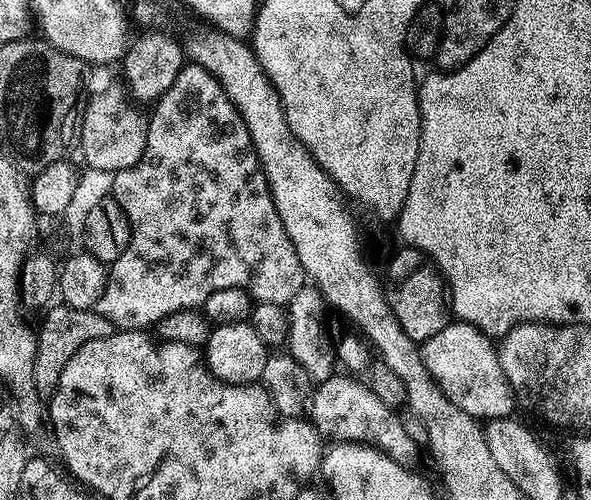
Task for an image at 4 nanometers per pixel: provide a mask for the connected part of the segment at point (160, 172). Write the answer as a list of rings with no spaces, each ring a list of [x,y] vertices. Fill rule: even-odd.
[[[191,62],[184,65],[180,74],[175,78],[175,82],[171,84],[171,88],[154,103],[153,109],[155,111],[146,119],[147,139],[144,154],[139,162],[133,164],[132,167],[125,168],[124,171],[115,172],[110,179],[112,180],[110,193],[115,203],[125,212],[127,223],[131,225],[131,239],[125,252],[121,252],[117,261],[110,263],[105,292],[97,307],[99,314],[109,319],[118,329],[146,331],[154,327],[155,322],[161,320],[161,316],[169,316],[169,312],[178,310],[194,310],[202,307],[203,301],[213,296],[217,288],[233,288],[234,286],[246,288],[255,302],[272,302],[287,306],[293,300],[293,296],[301,292],[305,284],[303,265],[297,256],[293,240],[287,235],[285,224],[281,222],[281,216],[275,207],[275,200],[271,195],[263,165],[259,162],[259,154],[255,151],[249,128],[243,117],[239,115],[235,104],[229,100],[224,86],[207,69]]]

